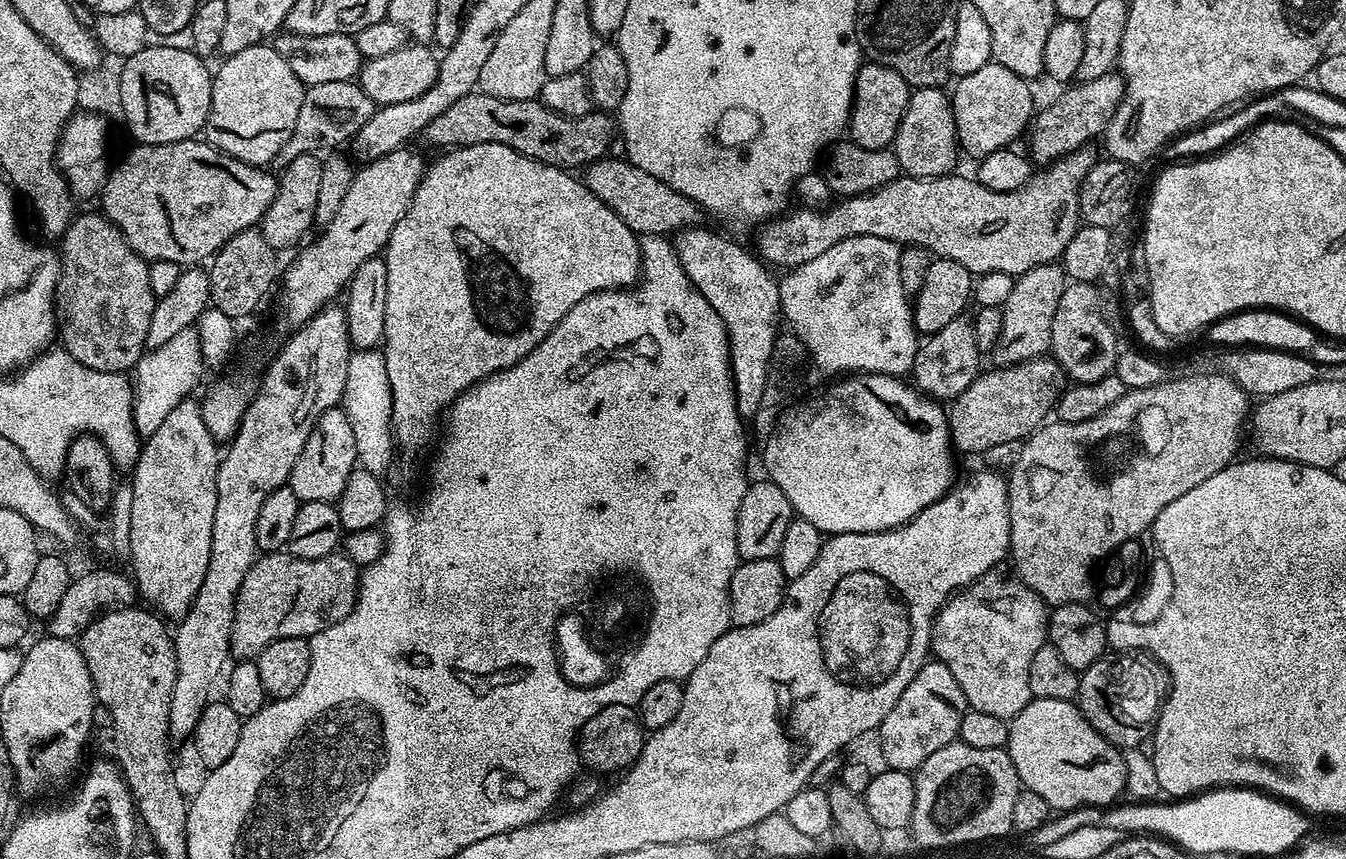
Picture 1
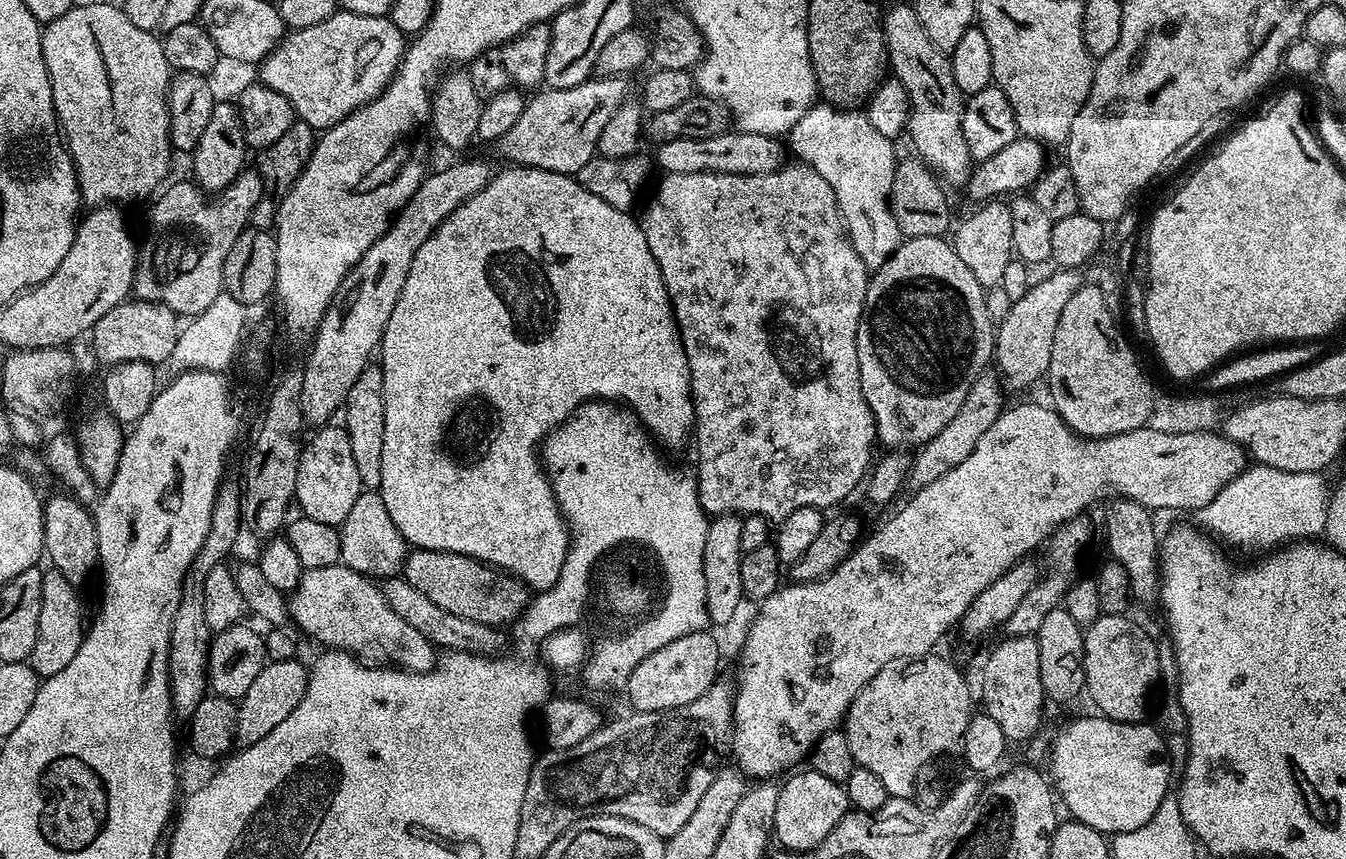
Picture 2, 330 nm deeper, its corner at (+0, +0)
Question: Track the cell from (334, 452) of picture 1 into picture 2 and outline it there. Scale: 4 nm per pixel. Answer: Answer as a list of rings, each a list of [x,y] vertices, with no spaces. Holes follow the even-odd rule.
[[[324,426],[312,436],[312,441],[305,443],[300,450],[300,461],[298,462],[298,474],[296,475],[296,495],[295,503],[300,503],[300,512],[303,515],[314,518],[314,522],[326,522],[337,526],[343,524],[346,514],[350,514],[350,509],[354,507],[354,502],[358,502],[362,491],[358,466],[354,462],[354,454],[350,450],[350,438],[343,427]]]

